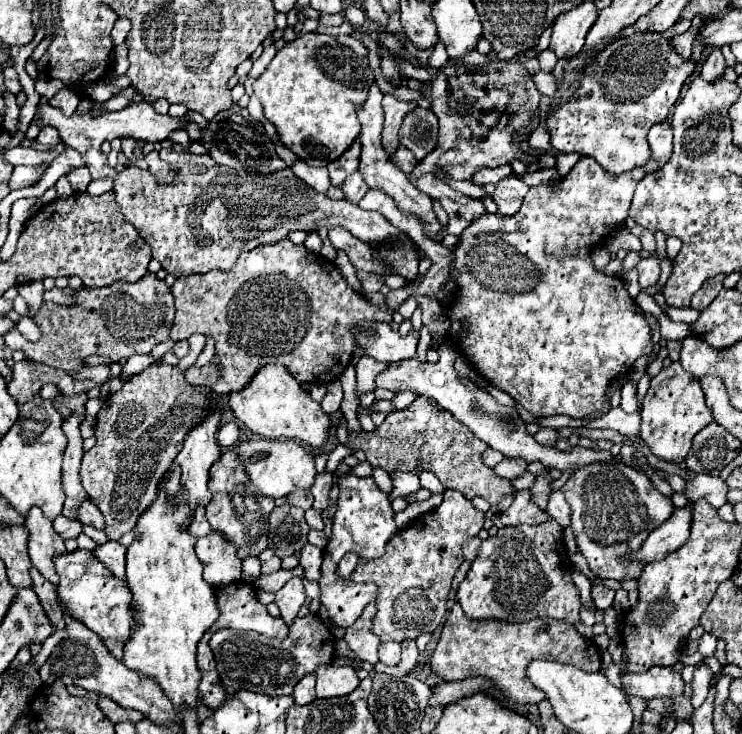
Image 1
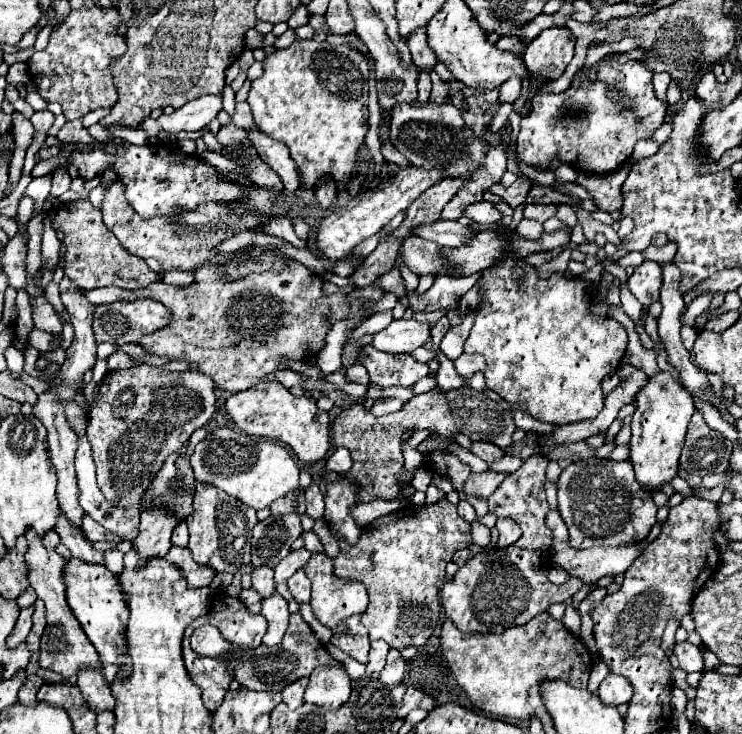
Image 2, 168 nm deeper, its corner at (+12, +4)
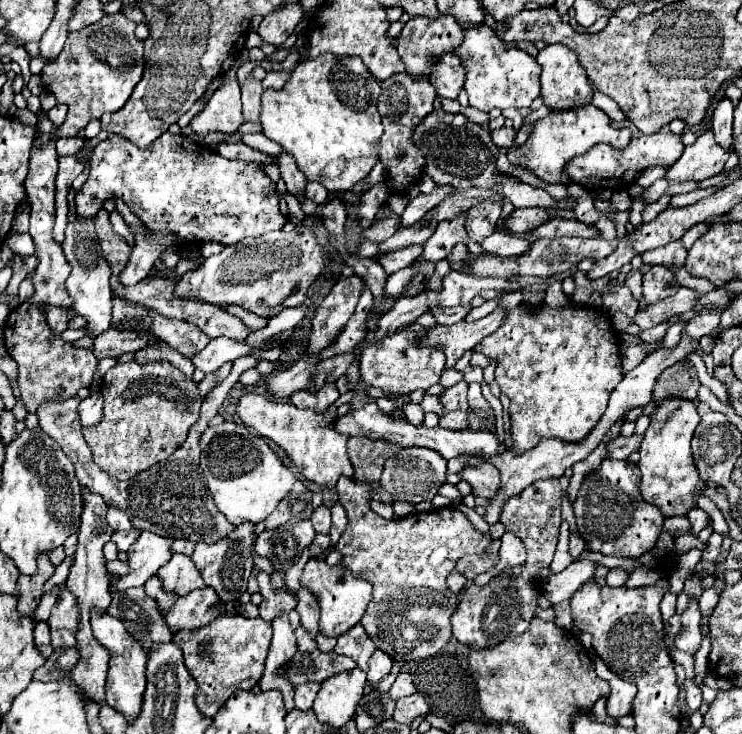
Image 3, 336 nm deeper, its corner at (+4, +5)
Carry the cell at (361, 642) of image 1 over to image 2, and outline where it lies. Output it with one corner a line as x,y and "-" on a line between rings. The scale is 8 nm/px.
352,615
340,625
332,629
332,643
348,653
352,659
366,663
368,661
368,649
370,649
370,639
366,629
360,623
360,615

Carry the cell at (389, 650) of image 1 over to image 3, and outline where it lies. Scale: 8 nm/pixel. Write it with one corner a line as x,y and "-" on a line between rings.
376,650
376,652
372,654
372,658
370,658
368,664
370,664
368,680
374,682
374,684
378,684
378,682
380,682
384,676
388,676
390,670
392,670
392,660
390,660
390,656
384,654
382,650

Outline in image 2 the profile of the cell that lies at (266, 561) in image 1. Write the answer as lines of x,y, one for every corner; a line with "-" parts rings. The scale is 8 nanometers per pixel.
260,565
252,571
252,587
264,597
270,597
274,593
274,581
272,581
274,573
272,573
272,567
268,565

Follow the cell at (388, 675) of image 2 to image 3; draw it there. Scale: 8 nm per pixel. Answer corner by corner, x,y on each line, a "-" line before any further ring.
398,674
396,682
394,682
392,688
390,688
390,698
392,698
392,700
398,700
398,698
410,696
410,694
414,694
414,692
416,692
416,688
414,688
414,684
412,684
412,676
410,676
410,674

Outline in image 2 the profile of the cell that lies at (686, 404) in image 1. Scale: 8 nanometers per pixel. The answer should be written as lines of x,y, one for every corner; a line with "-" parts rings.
658,371
656,375
648,377
648,383
644,385
644,389
640,389
640,395
636,395
634,403
636,411
632,415
630,461
634,465
638,483
644,489
652,491
654,487
672,481
672,477
676,475
678,457
686,437
686,427
696,407
684,385
668,371

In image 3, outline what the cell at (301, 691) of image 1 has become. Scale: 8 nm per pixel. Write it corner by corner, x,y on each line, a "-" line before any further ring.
306,682
306,684
300,684
296,686
296,692
294,692
294,702
296,702
296,708
306,712
312,708
312,702
316,698
320,690
320,684
314,684
314,682

